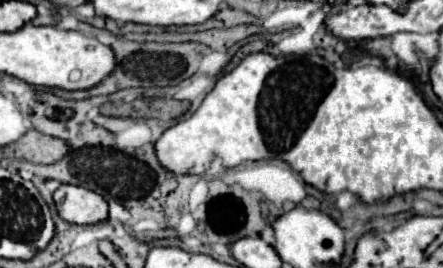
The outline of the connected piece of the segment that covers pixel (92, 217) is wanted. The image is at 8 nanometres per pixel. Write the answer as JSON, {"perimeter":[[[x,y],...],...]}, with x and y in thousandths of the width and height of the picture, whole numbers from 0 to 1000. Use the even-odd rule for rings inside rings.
{"perimeter":[[[140,687],[122,716],[131,799],[163,836],[217,836],[244,813],[244,754],[212,709]]]}

